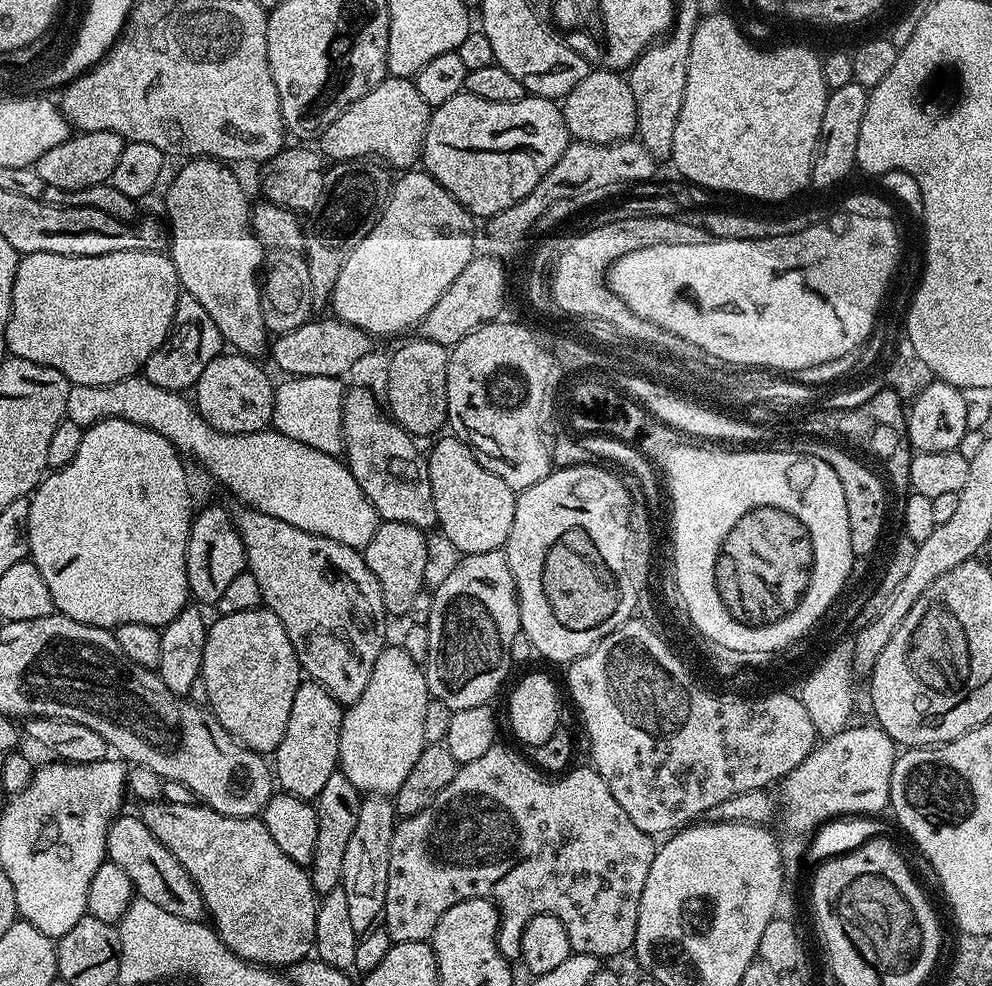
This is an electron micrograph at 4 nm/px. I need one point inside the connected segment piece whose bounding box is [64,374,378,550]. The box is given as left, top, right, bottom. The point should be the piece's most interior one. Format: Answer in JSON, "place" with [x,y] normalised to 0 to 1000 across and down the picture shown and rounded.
{"place":[320,499]}

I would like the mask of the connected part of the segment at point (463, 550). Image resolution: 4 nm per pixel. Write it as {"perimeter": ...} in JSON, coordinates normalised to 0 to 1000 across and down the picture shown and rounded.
{"perimeter":[[[448,441],[439,447],[441,450],[436,452],[435,459],[432,457],[429,462],[443,539],[448,539],[449,546],[464,559],[464,562],[493,560],[499,556],[507,557],[512,551],[512,543],[518,533],[521,500],[510,489],[506,489],[502,481],[494,481],[494,477],[490,477],[486,469],[482,469],[475,452],[467,450],[458,441]]]}

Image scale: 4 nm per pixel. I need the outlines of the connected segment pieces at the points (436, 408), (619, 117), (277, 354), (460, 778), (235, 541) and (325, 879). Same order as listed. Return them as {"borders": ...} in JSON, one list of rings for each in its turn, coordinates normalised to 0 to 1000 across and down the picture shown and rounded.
{"borders":[[[[418,343],[419,345],[411,345],[399,358],[395,361],[395,366],[391,369],[391,410],[389,406],[389,414],[393,419],[396,426],[403,430],[406,434],[413,439],[417,444],[424,444],[423,442],[439,443],[441,439],[452,429],[452,363],[454,360],[453,354],[449,350],[438,347],[436,345],[428,345],[426,343]]],[[[605,67],[605,70],[594,72],[591,79],[587,79],[587,83],[583,83],[583,87],[579,87],[579,91],[575,91],[572,97],[568,98],[567,101],[567,113],[569,116],[569,123],[573,129],[574,139],[578,143],[590,142],[596,146],[618,146],[624,142],[632,142],[641,138],[641,104],[639,103],[639,94],[636,93],[635,87],[633,86],[632,80],[624,72],[614,71],[612,68]]],[[[316,323],[300,335],[281,338],[273,346],[272,362],[286,376],[287,382],[295,381],[341,381],[350,382],[350,377],[362,365],[367,365],[375,357],[376,342],[364,333],[348,329],[346,325]]],[[[501,753],[494,761],[490,761],[490,765],[486,765],[486,769],[478,769],[478,773],[463,776],[458,789],[454,789],[454,793],[441,805],[438,813],[429,817],[429,822],[416,828],[408,828],[400,835],[393,854],[393,886],[385,926],[386,941],[400,957],[431,953],[435,944],[442,939],[442,931],[446,931],[446,927],[450,927],[454,919],[474,911],[486,911],[496,914],[506,926],[506,953],[509,958],[523,958],[530,939],[540,929],[557,929],[563,931],[563,935],[567,935],[567,939],[571,939],[571,947],[575,951],[578,967],[586,966],[592,970],[612,972],[612,970],[625,970],[632,961],[634,965],[641,956],[643,919],[647,915],[647,899],[651,899],[651,886],[655,886],[655,874],[659,874],[662,853],[647,842],[643,842],[639,834],[635,834],[631,822],[623,817],[619,805],[615,805],[615,797],[611,797],[611,793],[601,784],[600,779],[578,778],[576,782],[564,789],[553,789],[536,774],[535,770],[528,768],[527,771],[518,760],[507,759],[506,755]]],[[[226,515],[201,516],[200,522],[194,528],[194,537],[190,543],[190,565],[188,578],[190,579],[190,598],[195,610],[203,614],[217,615],[220,606],[228,599],[228,594],[240,586],[240,582],[247,579],[248,569],[244,546],[238,541],[235,524],[230,523]]],[[[339,782],[333,785],[331,792],[325,796],[325,805],[317,812],[319,829],[321,830],[321,854],[317,856],[317,870],[313,877],[315,902],[320,910],[326,911],[333,903],[343,900],[345,890],[345,874],[349,871],[349,854],[353,854],[357,846],[357,837],[361,834],[361,822],[365,804],[349,789],[349,785]]]]}

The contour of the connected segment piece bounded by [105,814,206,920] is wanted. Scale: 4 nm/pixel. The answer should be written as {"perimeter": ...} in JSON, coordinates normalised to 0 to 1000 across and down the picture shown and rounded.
{"perimeter":[[[121,826],[113,833],[107,846],[106,862],[112,875],[123,878],[127,890],[131,890],[136,908],[147,915],[155,915],[163,923],[189,933],[206,933],[208,922],[206,912],[192,886],[188,886],[188,878],[179,874],[155,846],[151,846],[140,827]]]}

